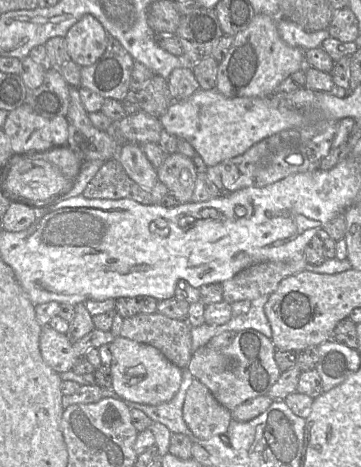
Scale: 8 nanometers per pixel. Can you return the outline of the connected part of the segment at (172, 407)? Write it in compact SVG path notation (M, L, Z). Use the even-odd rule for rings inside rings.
M187 367L182 369L182 382L178 392L168 402L159 405L146 405L125 401L130 409L139 409L143 411L153 422L159 422L165 425L171 433L182 433L187 437L191 437L199 443L196 437L183 419L183 405L186 397L186 392L190 387L194 376Z

